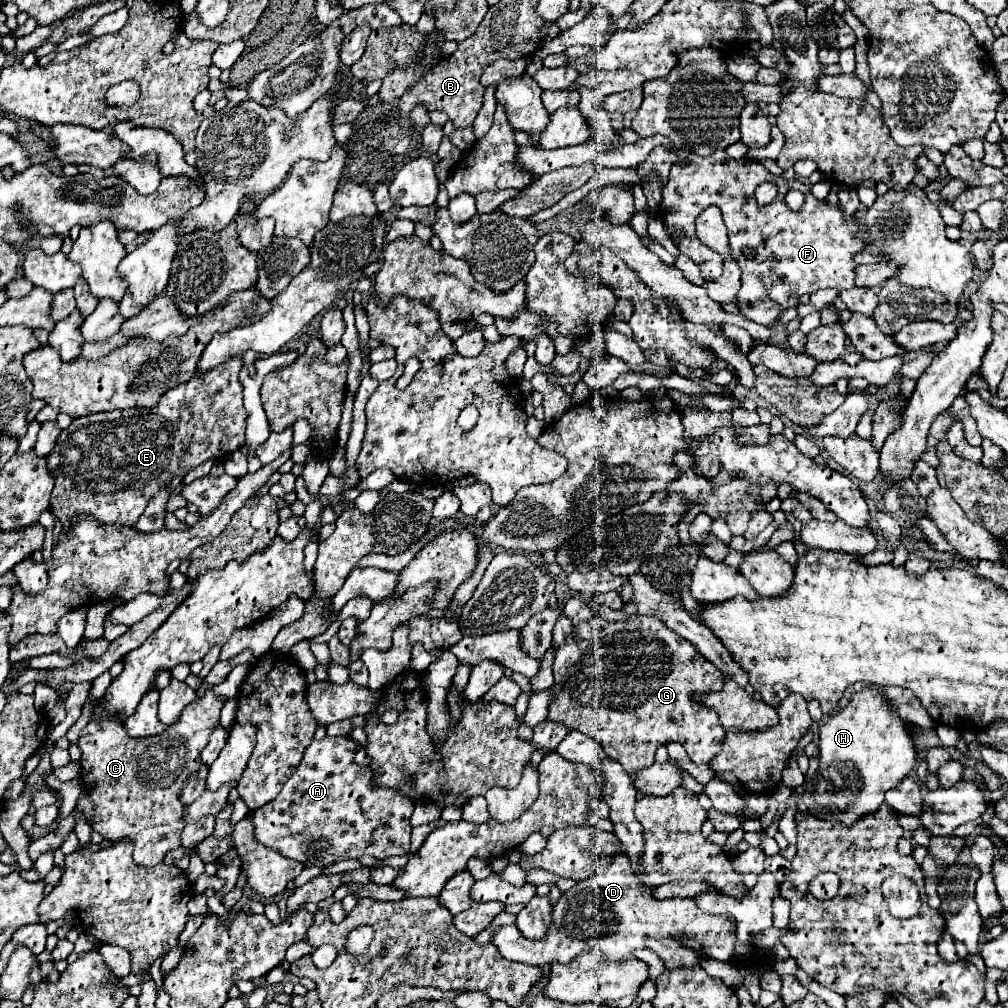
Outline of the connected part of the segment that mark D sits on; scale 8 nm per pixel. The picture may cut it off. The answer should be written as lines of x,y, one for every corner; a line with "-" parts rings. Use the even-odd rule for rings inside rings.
626,855
614,857
606,869
564,891
550,917
550,927
542,939
530,941
522,937
516,925
506,925
496,931
492,943
502,957
510,961
552,965
568,963
590,949
598,949
610,961
626,961
628,957
634,957
636,949
648,949
648,939
676,941
678,945
704,955
706,937
734,931
734,919
730,915
702,913
692,899
654,899
646,885
632,879
632,863

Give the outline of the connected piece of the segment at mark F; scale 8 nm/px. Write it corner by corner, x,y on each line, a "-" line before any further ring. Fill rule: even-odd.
718,151
710,157
698,157
694,153
678,153
678,157
684,159
686,165
674,165
670,179
662,189
660,211
656,213
670,231
684,231
684,239
678,243
678,249
698,265
704,281
716,281
722,273
722,259
698,241
694,221
706,207
720,207
728,227
732,253
742,269
738,307
748,319
760,325
774,325
778,315
784,309
798,305
798,299
804,293
810,295
824,287
836,291
854,287
856,263
848,261
854,253
862,251
864,241
858,235
860,225
854,219
846,219
840,207
828,207
818,201
810,193
808,183
798,179
784,181
782,177
766,171
758,161
746,157
736,161
728,157
726,151
-
762,183
776,183
778,195
770,205
758,209
754,191
-
790,189
804,193
804,207
798,213
792,213
784,201
-
744,249
754,251
754,257
746,257

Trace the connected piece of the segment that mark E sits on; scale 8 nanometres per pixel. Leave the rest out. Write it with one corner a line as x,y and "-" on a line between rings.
230,359
228,363
206,371
204,377
192,377
190,381
168,389
162,401
158,401
158,405
154,405
152,409
104,411
74,419
72,425
58,435
52,453
46,457
46,467
56,481
50,511
62,523
64,533
72,527
78,515
90,515
98,523
132,527
134,521
138,521
138,517
142,515
142,509
148,505
150,497
154,497
154,493
166,487
174,477
186,477
188,471
208,459
218,461
222,457
222,443
224,461
230,453
240,449
244,443
248,417
242,403
242,385
238,381
240,369
242,361

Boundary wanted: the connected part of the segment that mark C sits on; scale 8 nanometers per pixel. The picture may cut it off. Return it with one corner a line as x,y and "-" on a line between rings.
208,685
208,689
204,691
202,697
196,697
196,701
192,701
178,717
178,721
174,725
170,725
166,731
162,731
160,735
152,735
152,737
128,737
124,721
120,715
112,715
106,713
106,705
104,697
94,699
88,693
86,703
92,703
92,717
88,721
88,725
82,729
78,745
82,749
82,783
94,803
94,811
92,811
92,819
90,819
90,827
92,831
100,833
104,839
108,841
118,841
118,839
130,839
134,841
134,861
138,865
158,865
168,851
182,847
180,841
180,833
184,829
184,809
186,805
180,799
180,789
186,783
186,779
196,773
202,765
200,753
206,747
208,737
212,735
212,731
218,727
220,721
220,709
226,703
224,697
216,695
214,685

